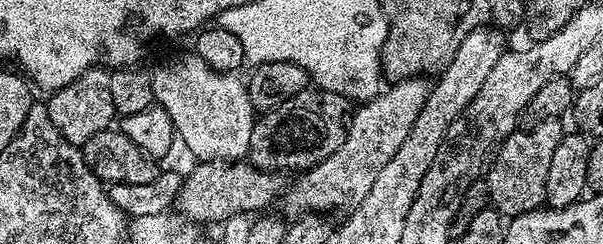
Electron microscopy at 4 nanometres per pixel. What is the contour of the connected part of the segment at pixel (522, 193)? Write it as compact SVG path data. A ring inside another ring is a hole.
M558 119L541 120L534 128L516 130L499 148L499 153L491 161L485 173L490 192L490 203L504 217L514 218L544 207L545 178L549 178L549 162L553 162L553 150L565 134L565 128Z

